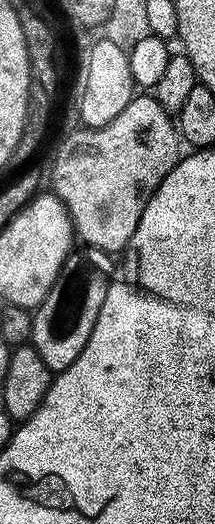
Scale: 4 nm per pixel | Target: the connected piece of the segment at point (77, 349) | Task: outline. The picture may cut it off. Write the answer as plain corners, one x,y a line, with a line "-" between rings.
77,246
69,251
50,293
35,308
32,316
31,346
46,361
53,373
65,371
86,349
90,333
96,328
98,313
106,301
108,285
112,282
114,259
109,252
97,247

